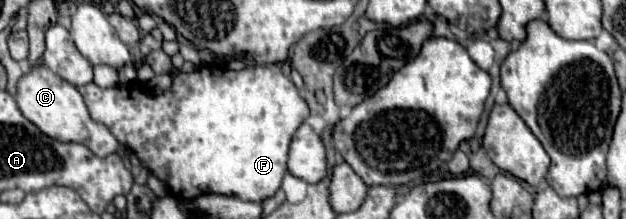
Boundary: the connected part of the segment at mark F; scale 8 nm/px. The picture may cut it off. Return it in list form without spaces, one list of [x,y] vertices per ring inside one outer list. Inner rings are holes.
[[[200,66],[190,74],[180,72],[162,94],[150,94],[138,84],[100,88],[94,82],[78,88],[96,122],[106,124],[122,146],[128,146],[144,168],[154,172],[178,200],[194,200],[202,194],[236,196],[248,202],[264,202],[274,196],[288,172],[288,146],[298,126],[308,118],[310,108],[298,88],[280,70],[248,66],[240,72],[228,68]]]

